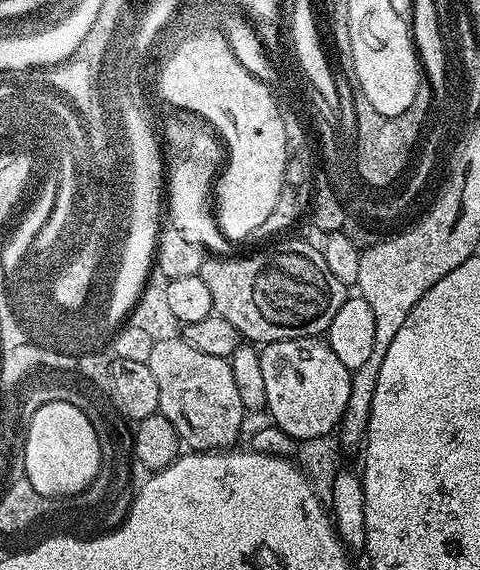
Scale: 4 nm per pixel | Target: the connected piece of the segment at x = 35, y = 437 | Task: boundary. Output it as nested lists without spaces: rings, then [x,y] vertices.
[[[54,399],[41,405],[25,428],[26,470],[24,476],[38,493],[47,497],[71,497],[85,491],[101,467],[100,441],[96,429],[81,409]]]

